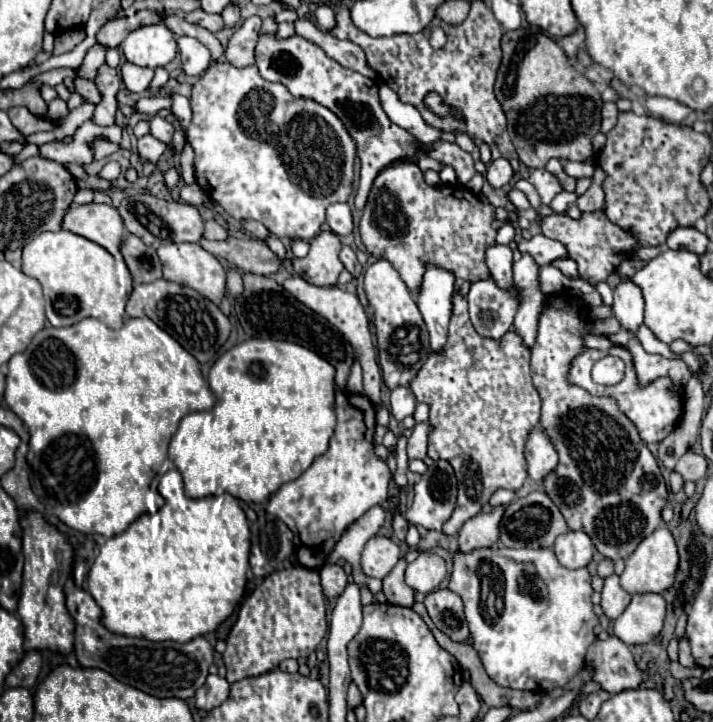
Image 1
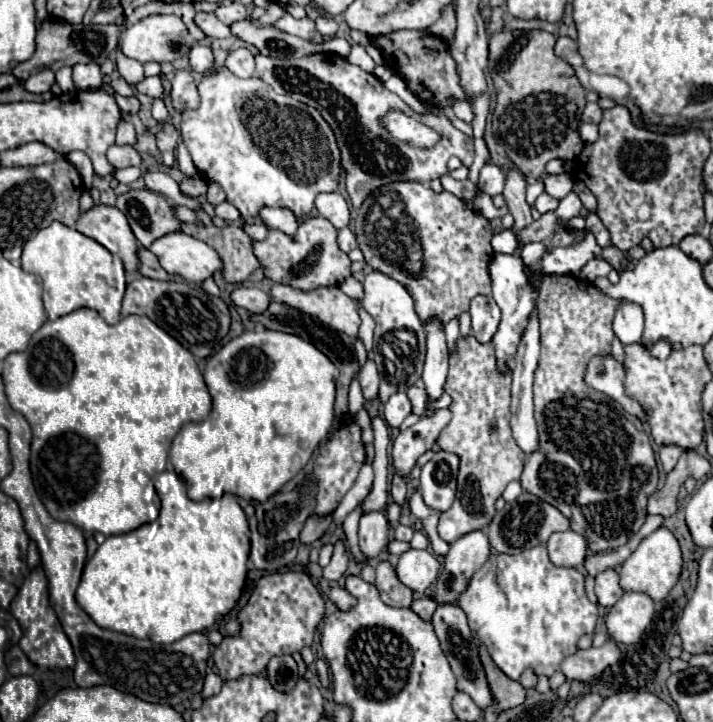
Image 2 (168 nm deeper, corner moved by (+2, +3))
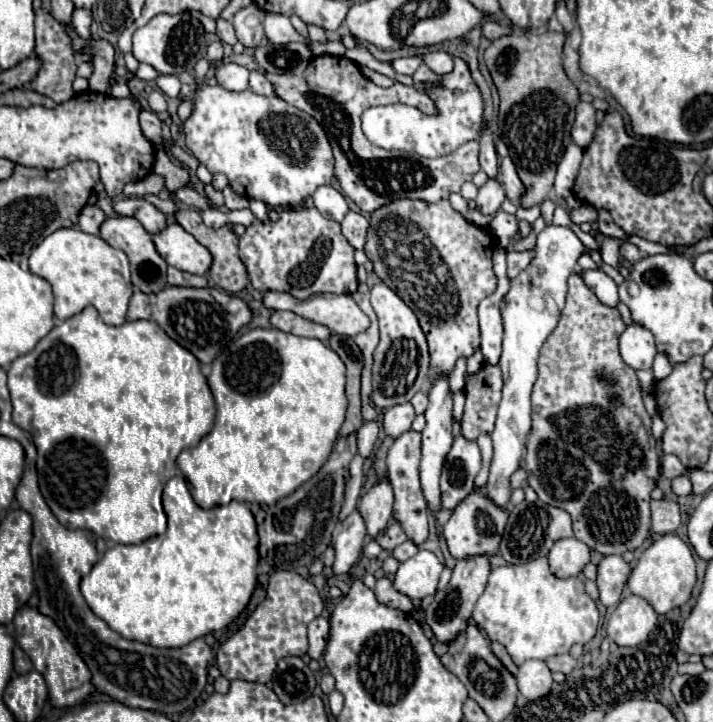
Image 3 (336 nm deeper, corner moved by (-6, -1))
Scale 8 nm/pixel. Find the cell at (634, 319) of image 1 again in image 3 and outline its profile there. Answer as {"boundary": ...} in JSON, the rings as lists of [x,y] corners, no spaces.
{"boundary":[[[632,322],[620,336],[620,354],[632,368],[650,368],[656,356],[654,336],[644,326]]]}

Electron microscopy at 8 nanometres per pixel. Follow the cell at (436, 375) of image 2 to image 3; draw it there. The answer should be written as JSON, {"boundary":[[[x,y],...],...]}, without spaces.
{"boundary":[[[440,376],[436,384],[430,386],[428,390],[428,410],[426,410],[426,426],[422,430],[422,464],[420,464],[420,482],[424,496],[428,500],[428,506],[432,512],[440,510],[440,488],[438,488],[438,478],[440,470],[444,464],[444,458],[452,446],[452,390],[448,386],[448,376]]]}

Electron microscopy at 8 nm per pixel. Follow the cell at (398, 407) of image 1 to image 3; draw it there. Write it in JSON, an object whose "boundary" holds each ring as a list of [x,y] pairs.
{"boundary":[[[410,402],[406,404],[398,404],[398,406],[392,406],[384,412],[384,430],[388,436],[392,438],[398,438],[400,434],[408,432],[410,430],[410,424],[412,420],[416,418],[416,412],[414,412],[414,406]]]}

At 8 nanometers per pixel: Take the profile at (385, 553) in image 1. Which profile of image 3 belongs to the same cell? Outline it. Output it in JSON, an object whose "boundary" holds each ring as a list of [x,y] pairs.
{"boundary":[[[388,482],[374,484],[370,492],[360,498],[358,512],[364,516],[364,524],[370,538],[378,538],[392,518],[392,486]]]}

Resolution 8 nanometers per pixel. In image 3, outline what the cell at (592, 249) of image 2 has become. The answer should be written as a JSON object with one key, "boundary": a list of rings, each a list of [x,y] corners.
{"boundary":[[[580,270],[578,272],[588,288],[594,290],[594,294],[606,304],[616,306],[618,304],[618,286],[604,270]]]}

